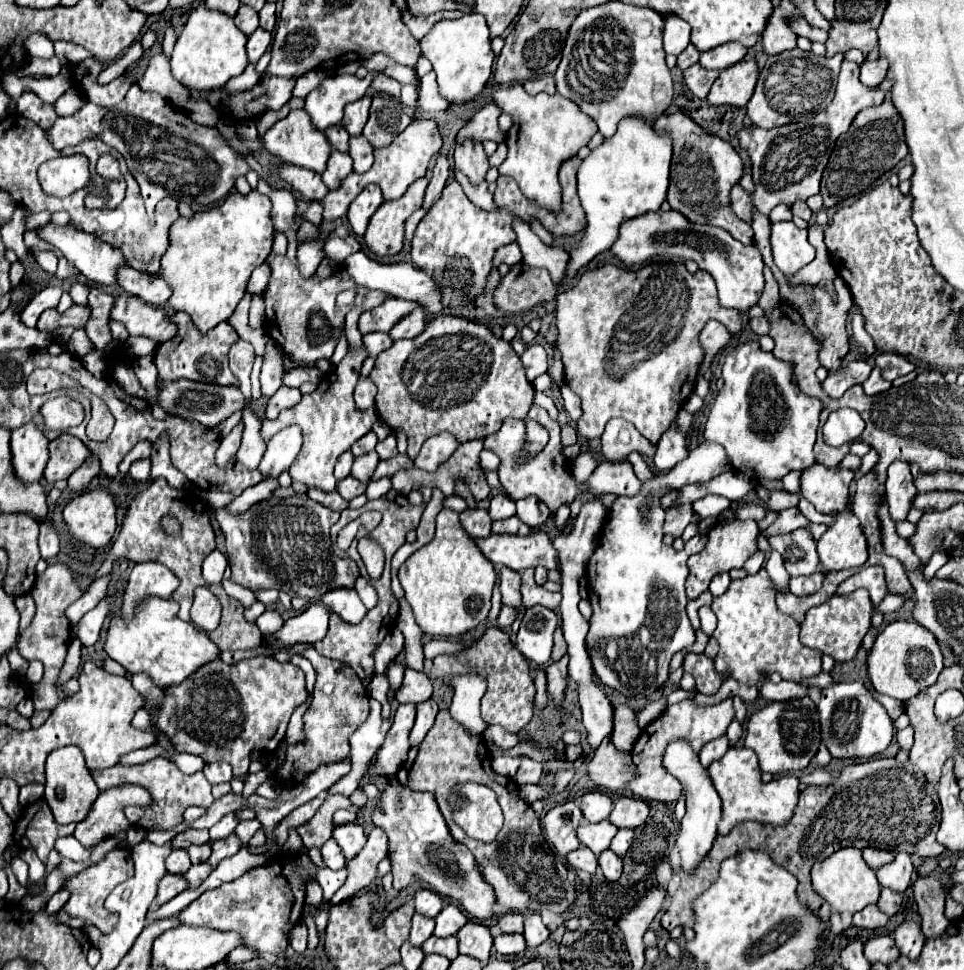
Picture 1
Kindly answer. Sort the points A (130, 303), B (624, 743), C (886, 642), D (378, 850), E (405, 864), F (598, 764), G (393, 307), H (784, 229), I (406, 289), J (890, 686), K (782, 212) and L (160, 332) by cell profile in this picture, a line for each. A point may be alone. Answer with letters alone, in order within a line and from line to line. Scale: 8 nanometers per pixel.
A L
B
C J
D
E
F
G
H
I
K

